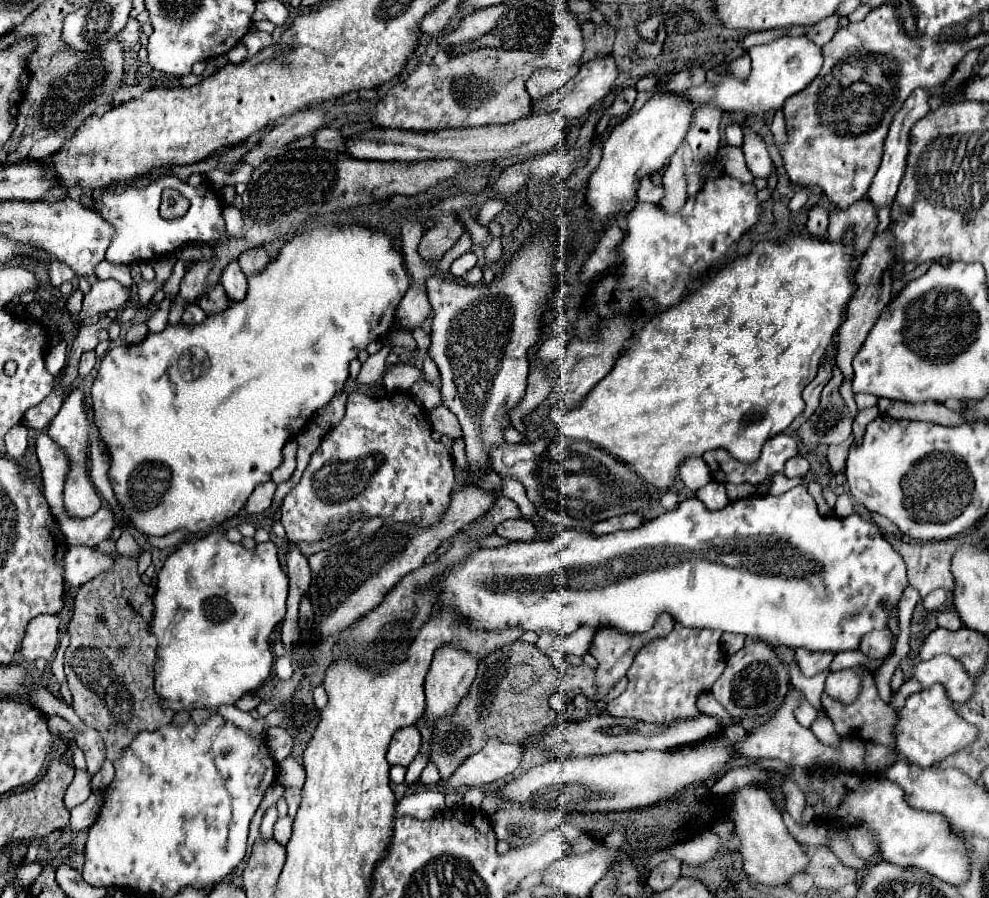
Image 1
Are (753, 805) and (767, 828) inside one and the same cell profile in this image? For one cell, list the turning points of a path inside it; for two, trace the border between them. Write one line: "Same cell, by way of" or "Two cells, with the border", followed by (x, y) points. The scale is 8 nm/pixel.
Same cell, by way of (762, 817)

